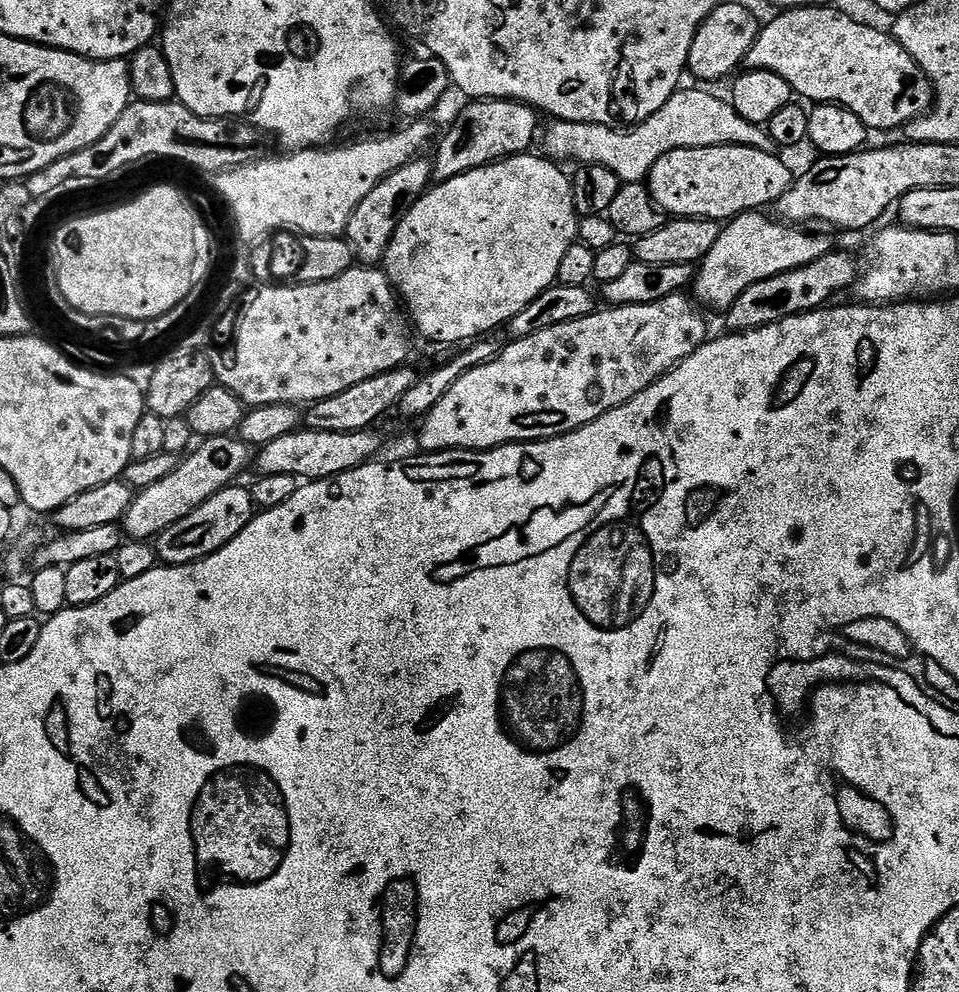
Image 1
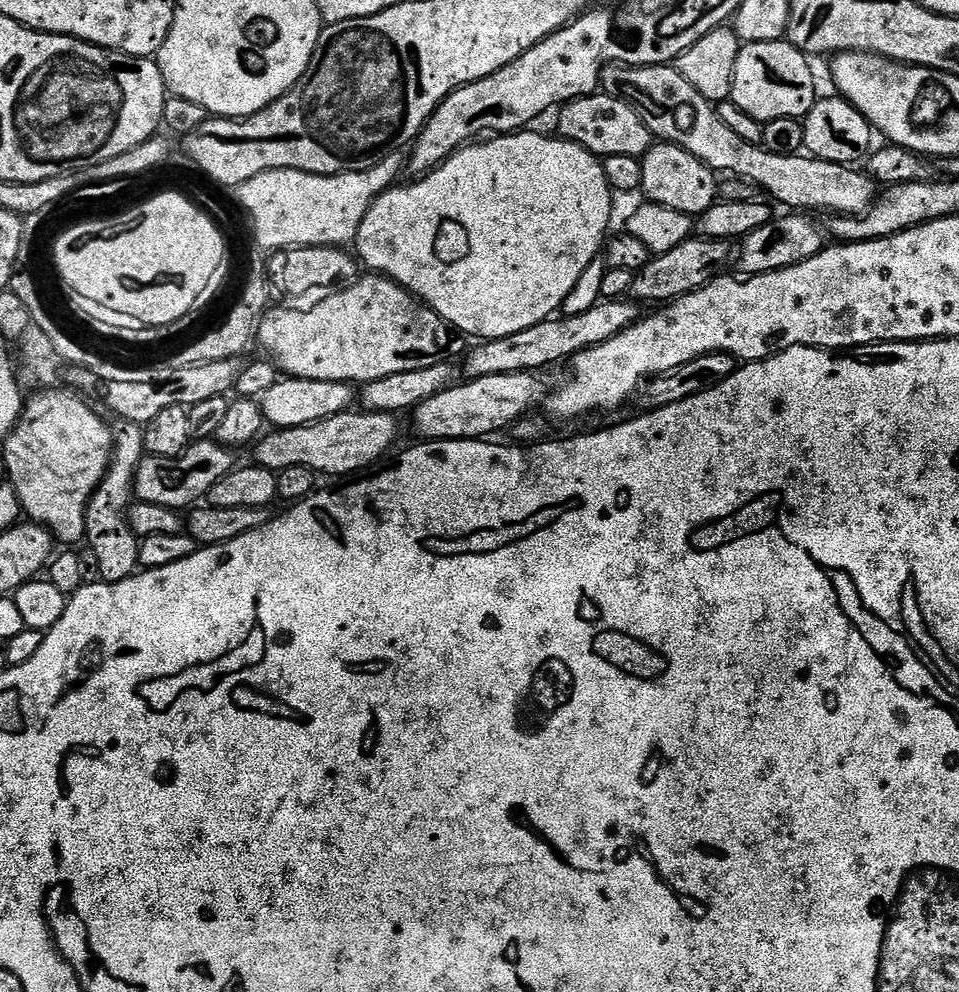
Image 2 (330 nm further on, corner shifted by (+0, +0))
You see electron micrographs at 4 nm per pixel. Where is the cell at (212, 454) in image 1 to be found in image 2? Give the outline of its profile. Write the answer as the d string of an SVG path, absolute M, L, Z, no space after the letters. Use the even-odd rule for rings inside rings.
M349 410L310 426L272 430L255 445L255 463L277 474L290 466L306 466L317 474L325 472L328 476L351 477L385 459L383 456L395 446L400 436L400 424L396 420L399 419L391 412Z

